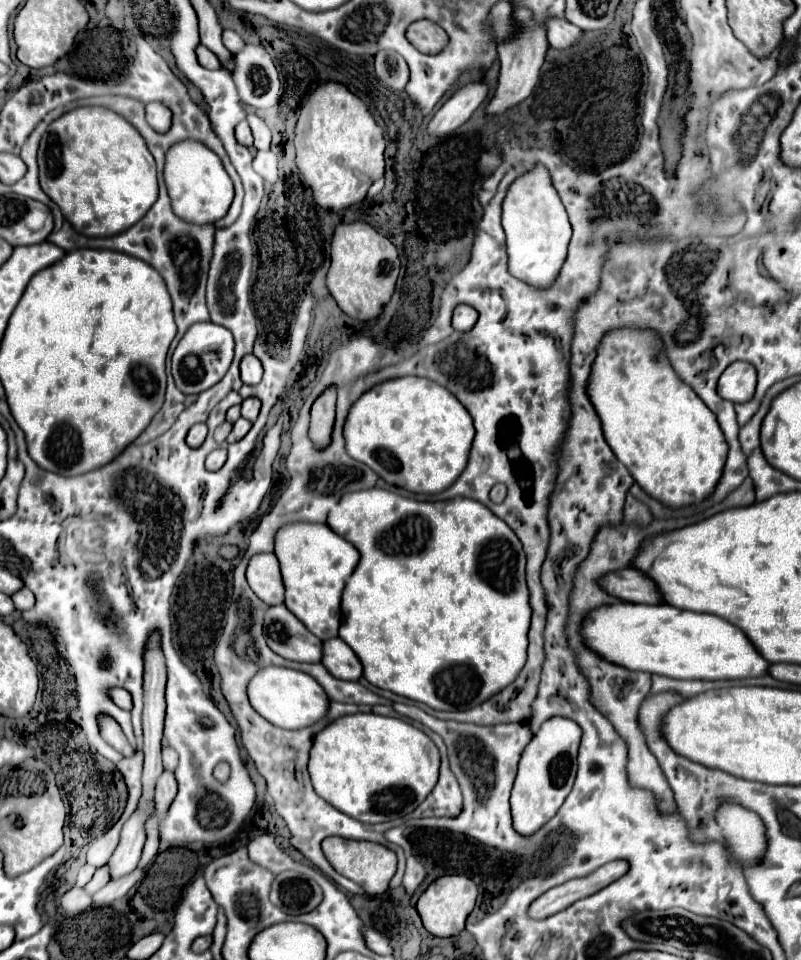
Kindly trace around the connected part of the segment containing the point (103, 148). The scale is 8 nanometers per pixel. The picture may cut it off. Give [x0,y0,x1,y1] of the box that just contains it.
[37,108,157,238]

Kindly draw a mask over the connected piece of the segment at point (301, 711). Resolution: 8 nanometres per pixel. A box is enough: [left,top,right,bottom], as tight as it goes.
[247,666,331,730]

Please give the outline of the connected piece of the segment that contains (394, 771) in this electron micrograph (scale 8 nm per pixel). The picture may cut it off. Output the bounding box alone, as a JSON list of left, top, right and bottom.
[309,714,439,824]

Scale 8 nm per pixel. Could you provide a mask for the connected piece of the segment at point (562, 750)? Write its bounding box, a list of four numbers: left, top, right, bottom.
[511,716,581,834]

